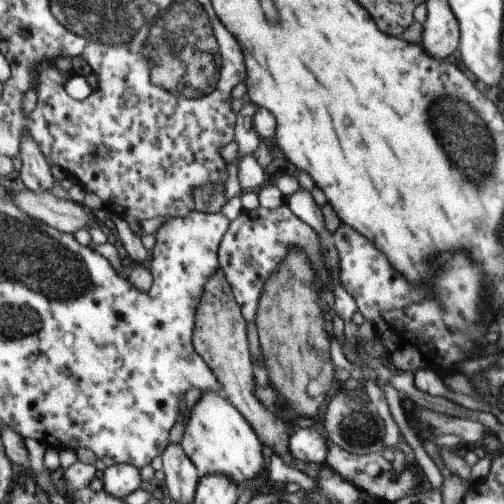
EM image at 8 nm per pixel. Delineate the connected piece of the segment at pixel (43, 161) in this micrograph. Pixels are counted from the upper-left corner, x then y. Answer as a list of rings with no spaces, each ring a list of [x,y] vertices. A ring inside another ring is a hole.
[[[27,132],[22,142],[20,151],[22,169],[20,179],[26,188],[41,194],[49,192],[56,185],[55,176],[51,172],[51,166],[41,150],[41,146],[33,140],[33,136]]]

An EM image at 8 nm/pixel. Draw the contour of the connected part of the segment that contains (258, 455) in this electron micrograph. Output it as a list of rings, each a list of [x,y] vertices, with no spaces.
[[[205,392],[195,403],[180,441],[185,454],[199,470],[199,476],[223,474],[235,480],[241,488],[263,472],[263,446],[259,436],[242,412],[239,412],[223,393]]]

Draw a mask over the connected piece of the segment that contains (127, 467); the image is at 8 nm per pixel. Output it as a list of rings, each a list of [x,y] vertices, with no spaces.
[[[111,464],[100,473],[102,489],[121,500],[133,494],[137,488],[146,484],[141,478],[141,470],[133,464]]]

